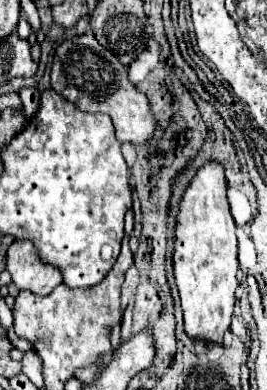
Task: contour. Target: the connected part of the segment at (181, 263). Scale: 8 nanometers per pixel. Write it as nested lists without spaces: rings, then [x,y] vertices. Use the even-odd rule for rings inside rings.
[[[206,162],[184,192],[174,248],[174,276],[182,300],[184,330],[192,340],[222,344],[236,304],[238,248],[236,226],[226,200],[224,168],[218,162]]]

